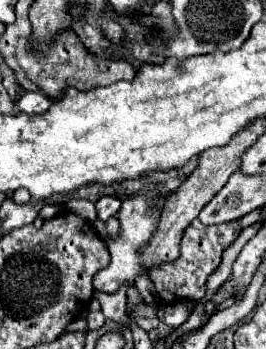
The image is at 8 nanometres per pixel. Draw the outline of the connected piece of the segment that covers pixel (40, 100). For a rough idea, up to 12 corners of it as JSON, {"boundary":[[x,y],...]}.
{"boundary":[[26,91],[16,107],[38,113],[50,105],[50,97],[38,91]]}

